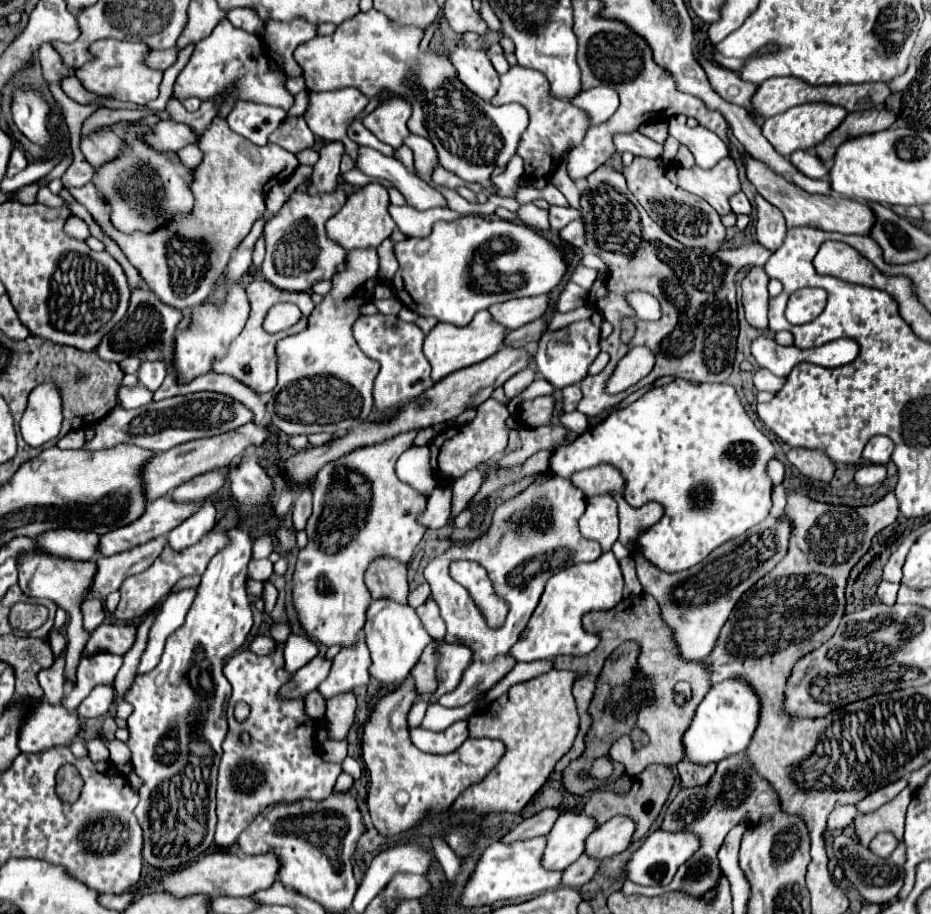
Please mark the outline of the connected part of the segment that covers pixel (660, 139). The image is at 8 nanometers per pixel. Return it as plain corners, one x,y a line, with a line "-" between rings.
654,121
654,123
644,123
638,127
638,131
646,137
650,137
656,143
664,143
668,137
668,123
666,121

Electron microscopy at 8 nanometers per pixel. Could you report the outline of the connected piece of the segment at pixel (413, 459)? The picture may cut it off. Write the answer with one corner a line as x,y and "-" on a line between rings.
410,447
396,461
396,475
400,481
412,485
422,495
430,493
436,485
436,475
430,467
428,447

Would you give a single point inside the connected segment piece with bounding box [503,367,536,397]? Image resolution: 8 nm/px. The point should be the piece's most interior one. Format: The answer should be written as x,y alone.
516,384

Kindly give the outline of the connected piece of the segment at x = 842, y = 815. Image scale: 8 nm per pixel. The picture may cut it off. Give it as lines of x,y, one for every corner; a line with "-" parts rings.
846,805
846,807
834,807
834,811
828,815
828,831
834,829
844,829
848,827
854,817
856,817
856,807
854,805

